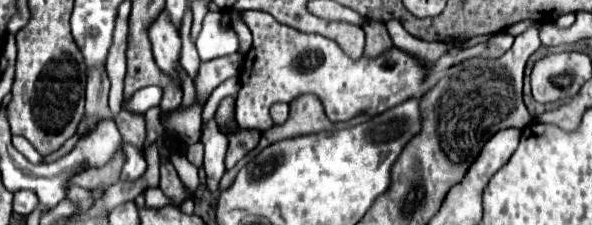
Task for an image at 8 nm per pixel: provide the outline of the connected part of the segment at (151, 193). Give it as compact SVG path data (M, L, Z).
M148 187L146 191L146 207L152 207L152 209L162 209L166 205L176 205L174 201L170 201L170 197L166 197L162 193L160 187Z

